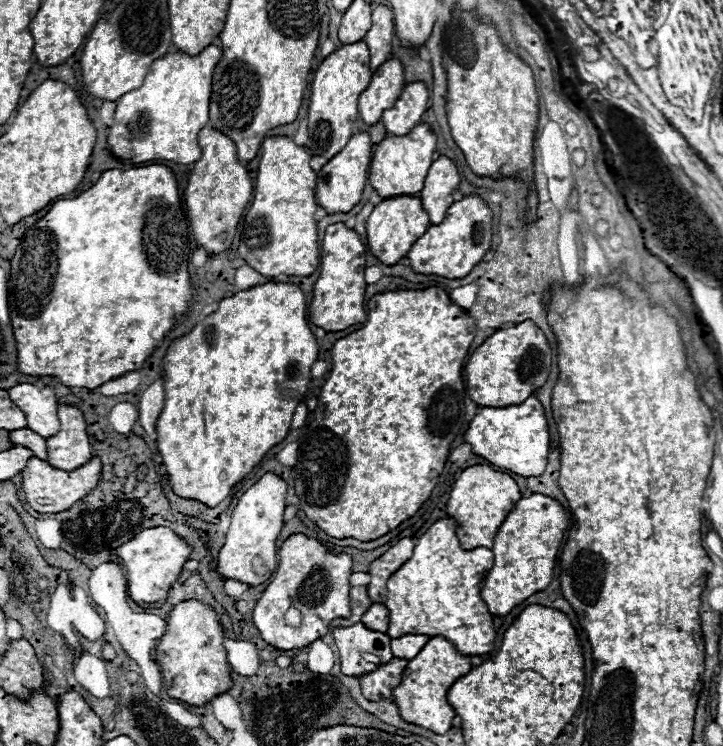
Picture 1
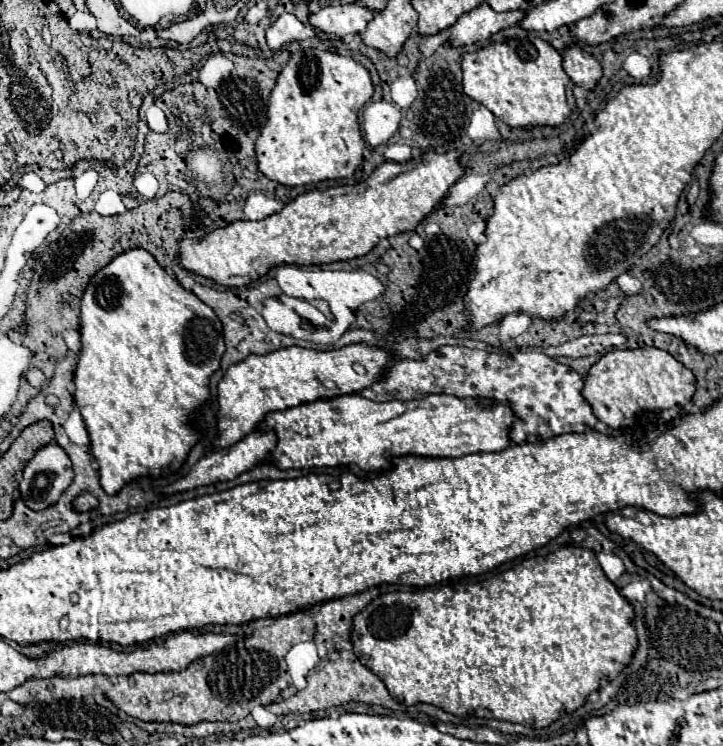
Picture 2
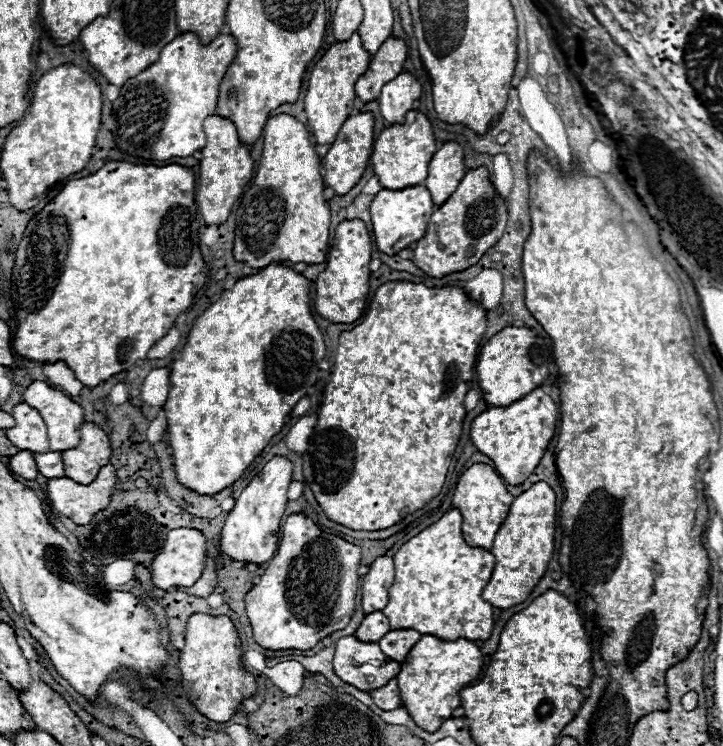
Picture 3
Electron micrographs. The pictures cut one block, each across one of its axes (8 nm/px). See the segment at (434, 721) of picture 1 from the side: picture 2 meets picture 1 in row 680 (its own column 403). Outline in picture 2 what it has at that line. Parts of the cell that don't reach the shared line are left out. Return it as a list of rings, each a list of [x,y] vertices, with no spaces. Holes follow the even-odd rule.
[[[358,394],[316,400],[284,412],[272,412],[260,428],[268,426],[278,436],[272,460],[278,468],[314,466],[358,466],[362,472],[382,472],[390,468],[390,456],[442,456],[456,458],[472,452],[506,450],[516,414],[510,402],[490,398],[458,398],[430,394],[418,400],[372,402]]]

